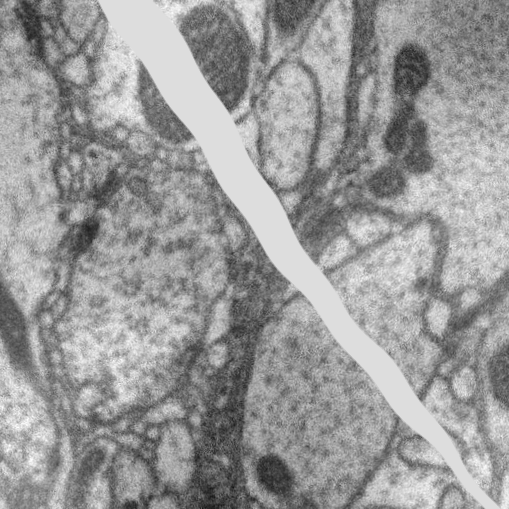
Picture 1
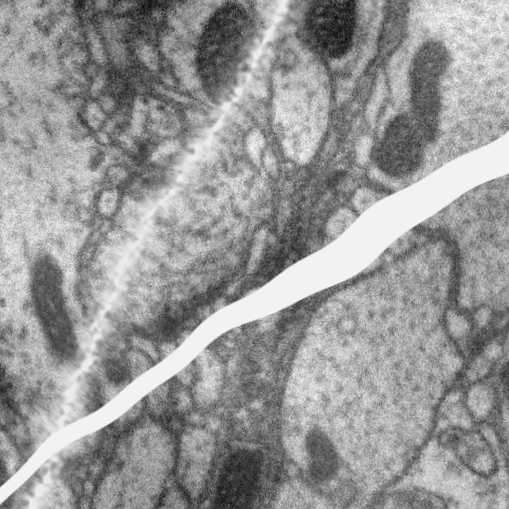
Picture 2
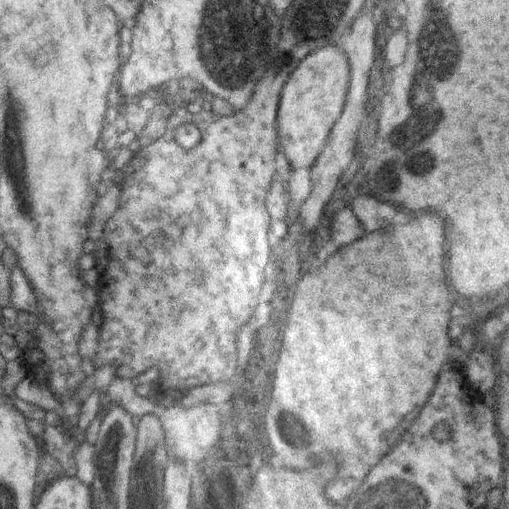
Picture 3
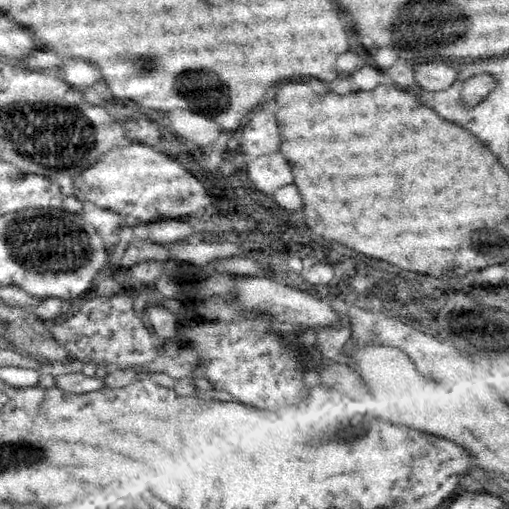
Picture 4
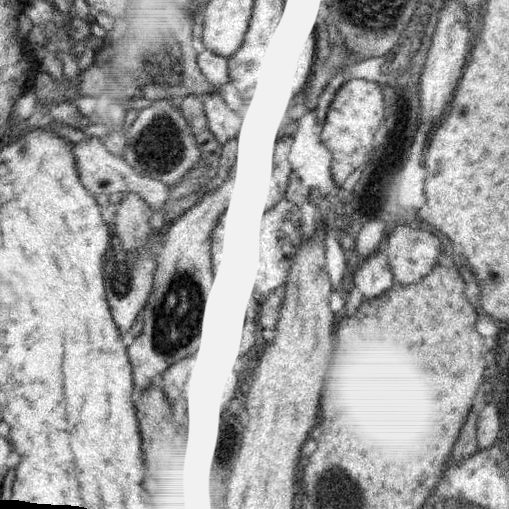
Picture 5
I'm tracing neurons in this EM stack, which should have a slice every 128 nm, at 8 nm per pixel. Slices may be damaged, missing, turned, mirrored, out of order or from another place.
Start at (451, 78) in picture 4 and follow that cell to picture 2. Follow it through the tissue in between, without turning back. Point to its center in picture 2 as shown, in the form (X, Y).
(480, 400)

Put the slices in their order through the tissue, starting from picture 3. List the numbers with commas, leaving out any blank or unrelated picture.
3, 1, 2, 4, 5

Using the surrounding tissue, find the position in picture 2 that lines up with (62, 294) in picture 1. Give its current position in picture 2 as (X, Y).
(100, 225)

